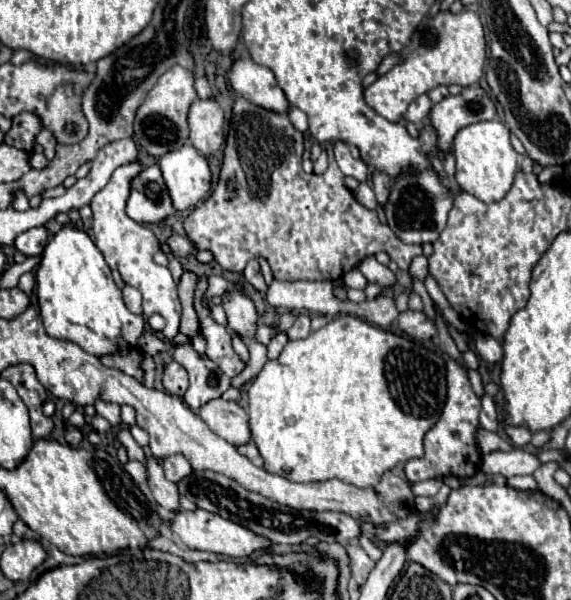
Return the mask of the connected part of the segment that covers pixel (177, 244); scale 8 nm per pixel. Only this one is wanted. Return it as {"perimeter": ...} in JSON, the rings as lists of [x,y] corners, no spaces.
{"perimeter":[[[173,234],[167,238],[167,246],[173,250],[173,254],[179,258],[179,256],[191,256],[195,254],[195,246],[191,244],[189,238],[185,236],[179,236],[179,234]]]}

